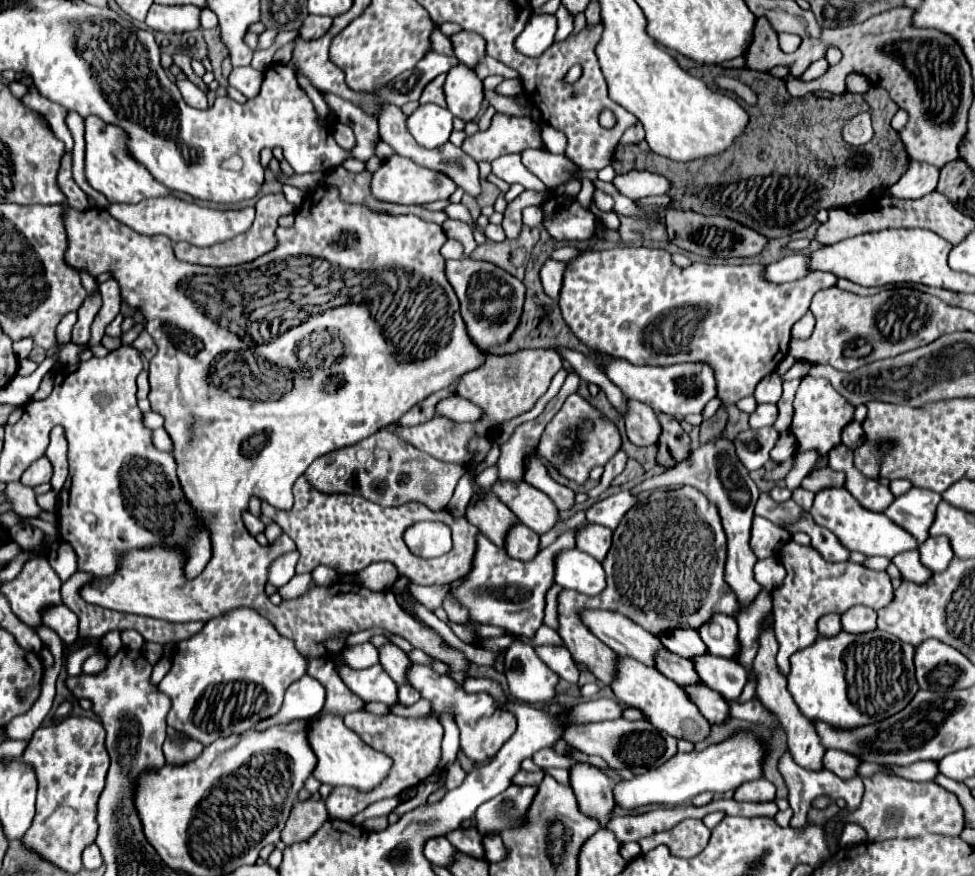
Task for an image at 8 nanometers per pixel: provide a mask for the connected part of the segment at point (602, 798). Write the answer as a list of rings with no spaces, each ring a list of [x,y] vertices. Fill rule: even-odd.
[[[578,762],[570,768],[570,786],[578,798],[580,810],[598,818],[600,826],[610,820],[614,810],[612,780],[588,762]]]

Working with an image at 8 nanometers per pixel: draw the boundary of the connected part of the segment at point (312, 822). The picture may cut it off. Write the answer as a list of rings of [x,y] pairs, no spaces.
[[[322,800],[296,802],[288,818],[288,824],[282,830],[284,844],[308,840],[326,820],[328,820],[328,814],[326,814],[326,806]]]

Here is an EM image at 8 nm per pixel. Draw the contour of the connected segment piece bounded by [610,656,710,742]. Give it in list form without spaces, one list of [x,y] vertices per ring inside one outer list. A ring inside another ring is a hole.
[[[616,656],[616,674],[612,680],[612,692],[616,698],[632,708],[640,708],[646,714],[646,720],[652,722],[658,730],[674,736],[684,738],[690,742],[700,742],[710,732],[710,722],[702,718],[698,708],[686,698],[686,692],[676,682],[670,682],[664,674],[658,674],[656,668],[644,666],[642,662],[626,656]]]

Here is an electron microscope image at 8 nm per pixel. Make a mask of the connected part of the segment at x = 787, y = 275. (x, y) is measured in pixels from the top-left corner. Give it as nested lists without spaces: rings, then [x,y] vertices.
[[[792,254],[786,256],[774,264],[768,264],[764,268],[764,278],[768,282],[784,284],[784,282],[794,282],[802,276],[806,276],[806,256],[804,254]]]

